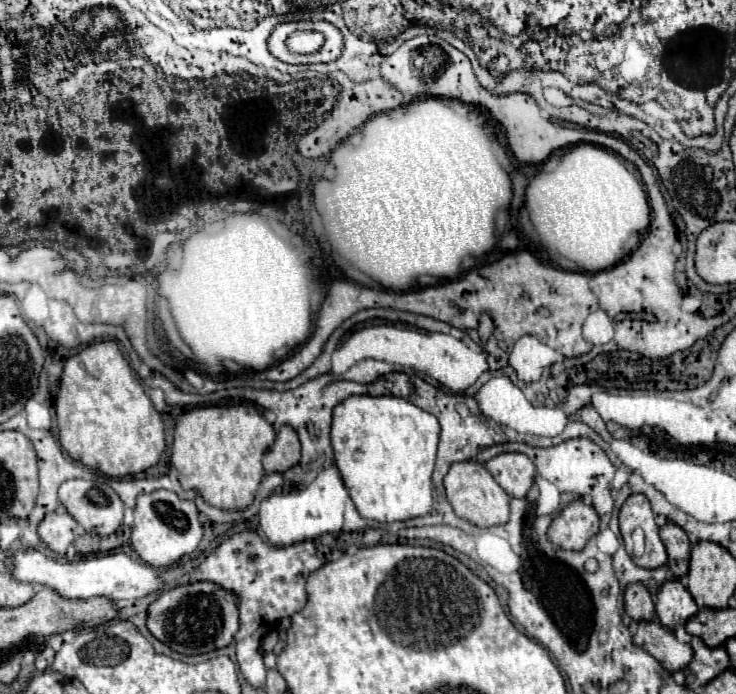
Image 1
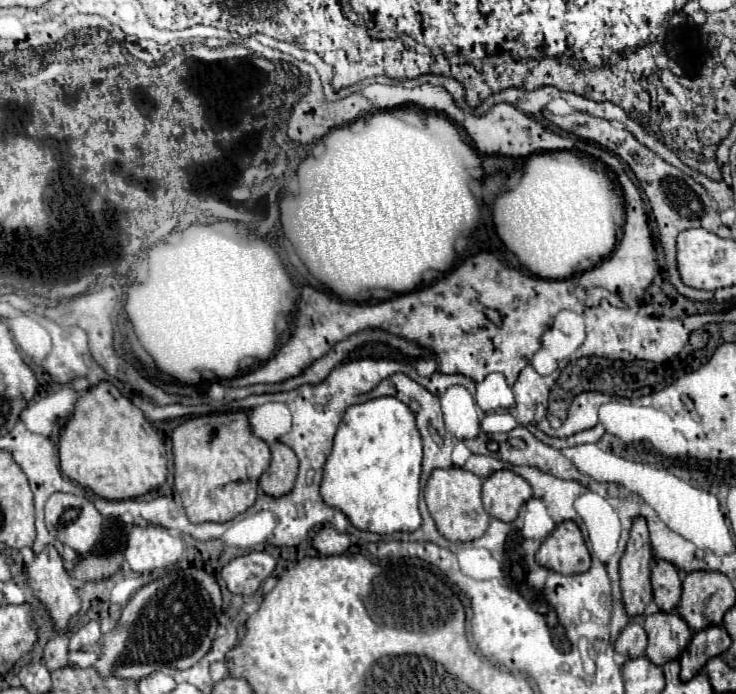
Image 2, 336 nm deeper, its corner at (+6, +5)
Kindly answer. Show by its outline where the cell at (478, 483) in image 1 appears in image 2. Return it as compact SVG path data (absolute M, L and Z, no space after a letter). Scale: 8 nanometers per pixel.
M461 467L435 469L431 473L425 487L425 503L431 511L431 517L437 523L439 533L449 541L463 541L463 543L473 541L487 531L491 517L487 515L481 503L481 485L483 485L481 477Z

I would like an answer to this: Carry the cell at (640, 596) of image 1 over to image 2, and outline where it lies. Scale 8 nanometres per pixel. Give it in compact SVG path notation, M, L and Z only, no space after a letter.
M629 623L617 637L615 641L615 651L617 653L625 653L627 657L635 657L635 655L643 655L647 647L647 633L639 623Z

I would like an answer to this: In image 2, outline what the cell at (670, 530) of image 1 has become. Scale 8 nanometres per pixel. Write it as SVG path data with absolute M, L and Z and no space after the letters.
M663 559L651 561L651 583L655 603L661 611L673 611L681 599L681 575L679 569Z

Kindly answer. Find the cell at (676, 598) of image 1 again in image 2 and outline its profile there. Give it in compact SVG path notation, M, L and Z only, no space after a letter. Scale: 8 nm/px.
M657 611L653 615L647 615L643 627L649 635L649 645L645 655L655 665L663 665L667 663L667 659L679 657L683 653L683 647L687 647L693 635L689 625L677 611L671 613Z

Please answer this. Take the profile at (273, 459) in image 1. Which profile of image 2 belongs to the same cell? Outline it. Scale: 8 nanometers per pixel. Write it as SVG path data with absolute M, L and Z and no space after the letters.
M275 441L271 445L271 465L261 475L259 487L273 497L285 495L287 491L291 491L295 483L297 467L299 467L299 459L293 453L293 449L281 441Z

